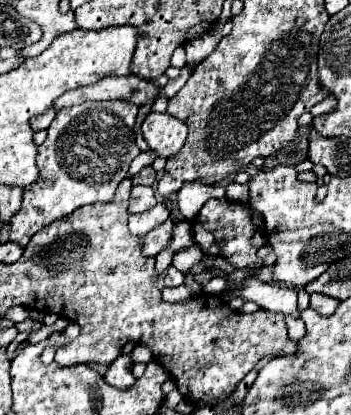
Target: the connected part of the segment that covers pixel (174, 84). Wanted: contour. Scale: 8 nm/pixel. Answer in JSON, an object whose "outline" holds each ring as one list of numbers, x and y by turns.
{"outline":[[187,66,183,67,179,78,169,80,167,85,162,88,165,96,168,99,172,98,185,85,190,76,191,70]]}

